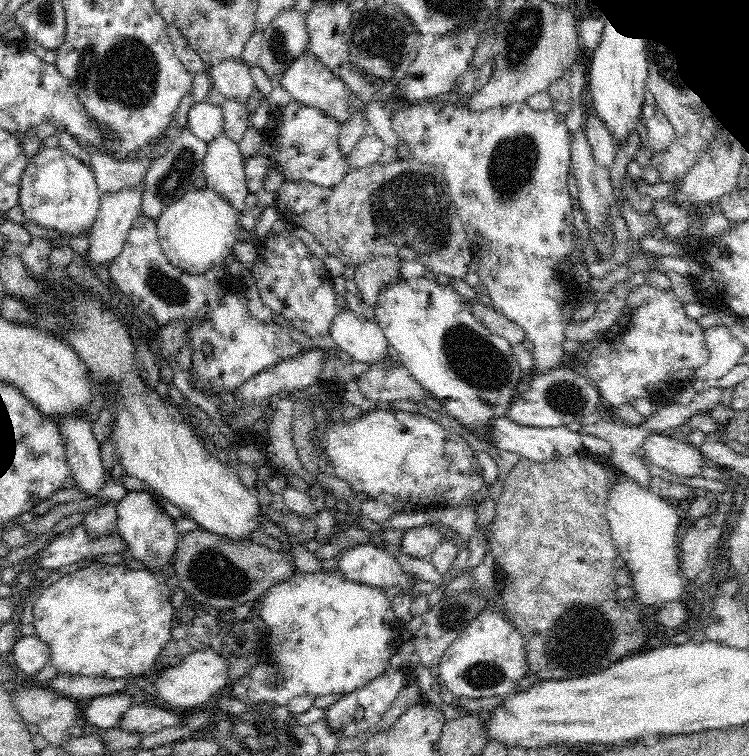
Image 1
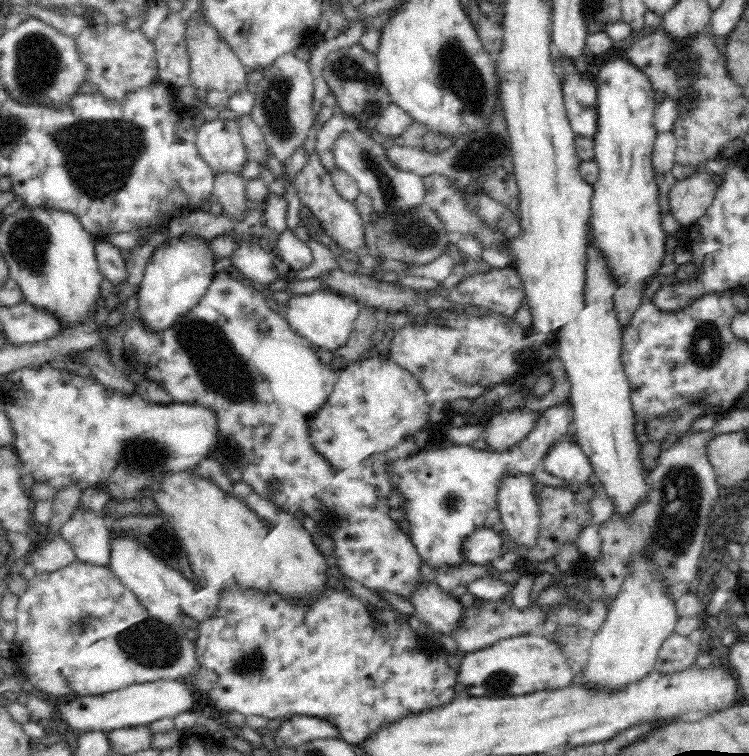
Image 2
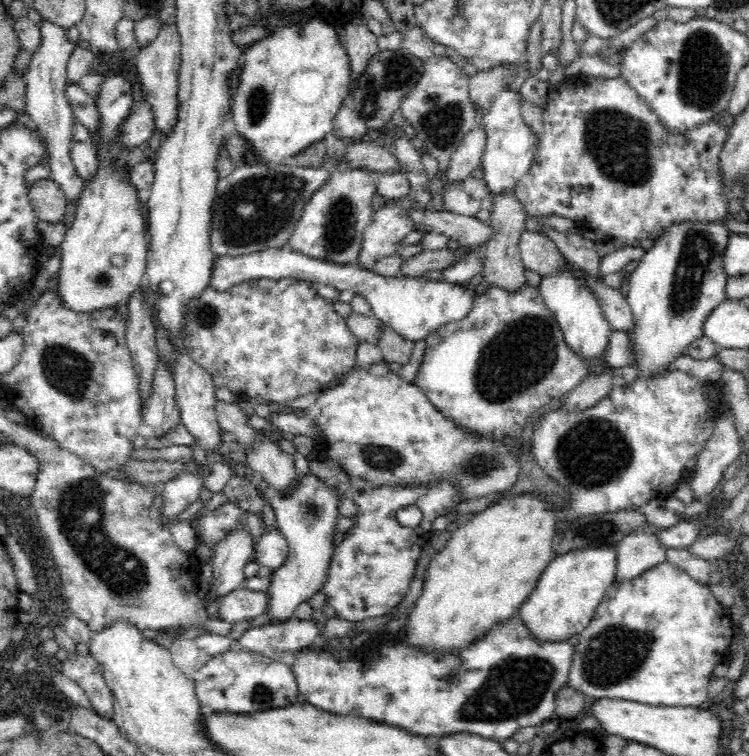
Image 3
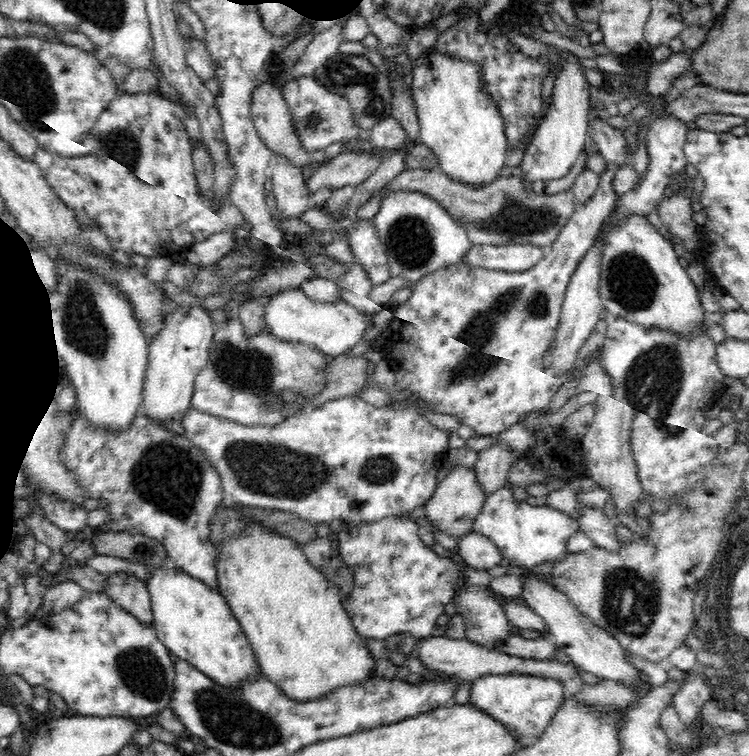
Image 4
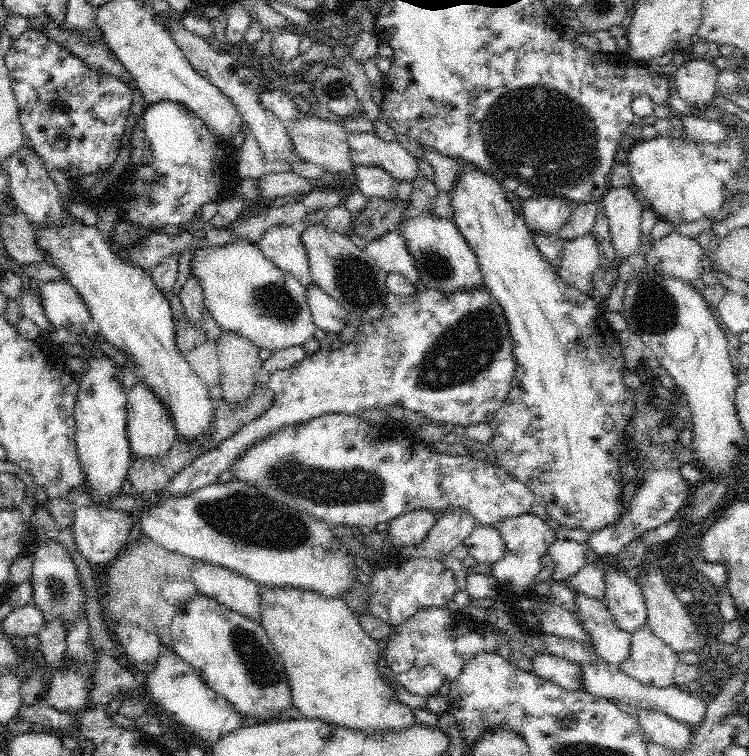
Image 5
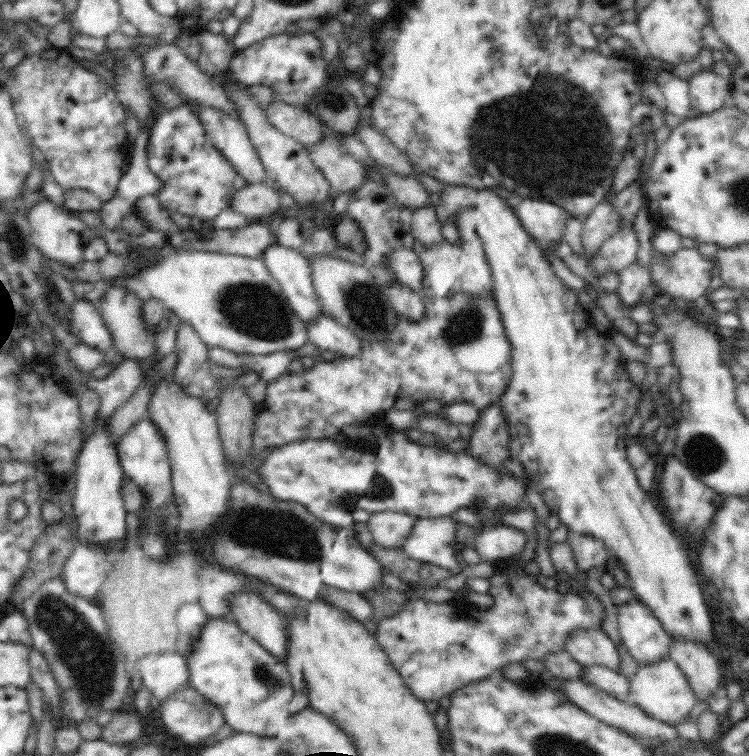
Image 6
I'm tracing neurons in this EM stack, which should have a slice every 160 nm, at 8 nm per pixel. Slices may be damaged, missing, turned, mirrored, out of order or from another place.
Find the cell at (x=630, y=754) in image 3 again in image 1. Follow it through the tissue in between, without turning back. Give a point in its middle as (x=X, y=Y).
(x=144, y=720)

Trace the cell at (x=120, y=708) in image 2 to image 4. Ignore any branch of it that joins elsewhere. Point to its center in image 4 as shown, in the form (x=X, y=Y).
(x=61, y=750)

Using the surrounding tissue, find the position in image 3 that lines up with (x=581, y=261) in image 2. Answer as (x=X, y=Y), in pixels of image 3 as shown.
(x=154, y=253)

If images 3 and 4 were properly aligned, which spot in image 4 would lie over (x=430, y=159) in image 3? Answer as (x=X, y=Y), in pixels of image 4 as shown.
(x=314, y=161)

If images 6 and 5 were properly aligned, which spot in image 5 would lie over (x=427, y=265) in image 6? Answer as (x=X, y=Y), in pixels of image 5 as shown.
(x=437, y=266)

